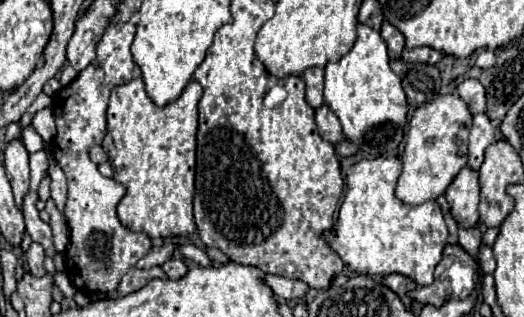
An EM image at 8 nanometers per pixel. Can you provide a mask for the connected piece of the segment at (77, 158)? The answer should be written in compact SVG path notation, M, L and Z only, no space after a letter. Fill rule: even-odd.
M132 22L112 24L104 32L104 36L100 38L100 44L96 46L96 60L90 66L86 66L72 84L62 88L60 90L62 94L54 96L54 102L52 102L54 118L56 118L56 136L52 138L54 140L52 142L52 158L64 170L64 174L68 178L68 200L66 200L66 214L64 216L66 216L66 222L70 228L70 242L68 242L68 248L64 252L66 272L68 272L72 284L82 292L112 292L112 290L116 290L120 284L120 278L136 264L136 260L140 260L140 256L144 256L152 248L152 242L144 232L130 232L116 218L116 206L122 200L126 188L120 182L102 176L98 172L98 166L88 156L88 150L92 146L100 144L106 136L106 108L108 108L110 90L130 82L134 78L140 78L140 68L134 64L132 52L130 52L134 32L136 32L136 26Z

